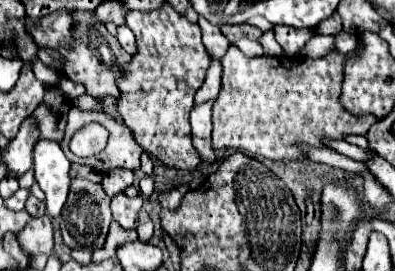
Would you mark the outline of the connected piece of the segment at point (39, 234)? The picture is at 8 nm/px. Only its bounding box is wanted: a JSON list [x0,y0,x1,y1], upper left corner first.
[17,217,53,255]

